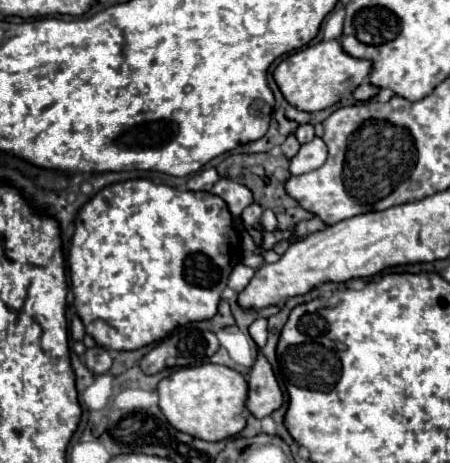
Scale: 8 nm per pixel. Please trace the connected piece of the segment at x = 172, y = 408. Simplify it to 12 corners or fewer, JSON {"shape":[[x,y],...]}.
{"shape":[[204,363],[158,383],[172,427],[204,441],[246,427],[248,383]]}

